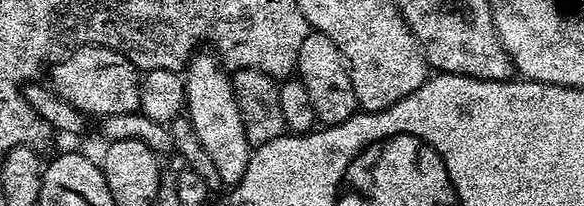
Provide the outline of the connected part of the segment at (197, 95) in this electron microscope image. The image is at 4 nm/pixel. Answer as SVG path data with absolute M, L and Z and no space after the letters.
M195 52L188 62L186 79L186 109L192 127L196 127L196 135L200 135L200 143L204 143L204 151L212 158L223 186L233 187L244 179L244 171L248 171L248 163L252 148L245 138L244 122L241 119L240 107L231 81L231 74L220 64L213 52Z

